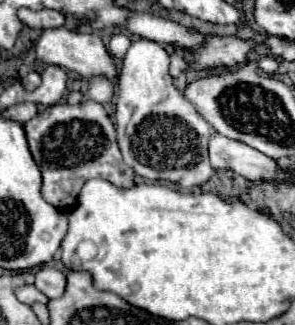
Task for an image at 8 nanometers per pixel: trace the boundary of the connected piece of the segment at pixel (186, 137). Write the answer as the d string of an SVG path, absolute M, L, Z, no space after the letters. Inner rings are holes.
M136 39L130 45L118 75L118 145L124 163L140 177L148 181L170 181L176 183L180 191L190 193L214 175L208 161L208 139L212 135L212 127L174 87L168 73L168 63L168 51L156 41Z

